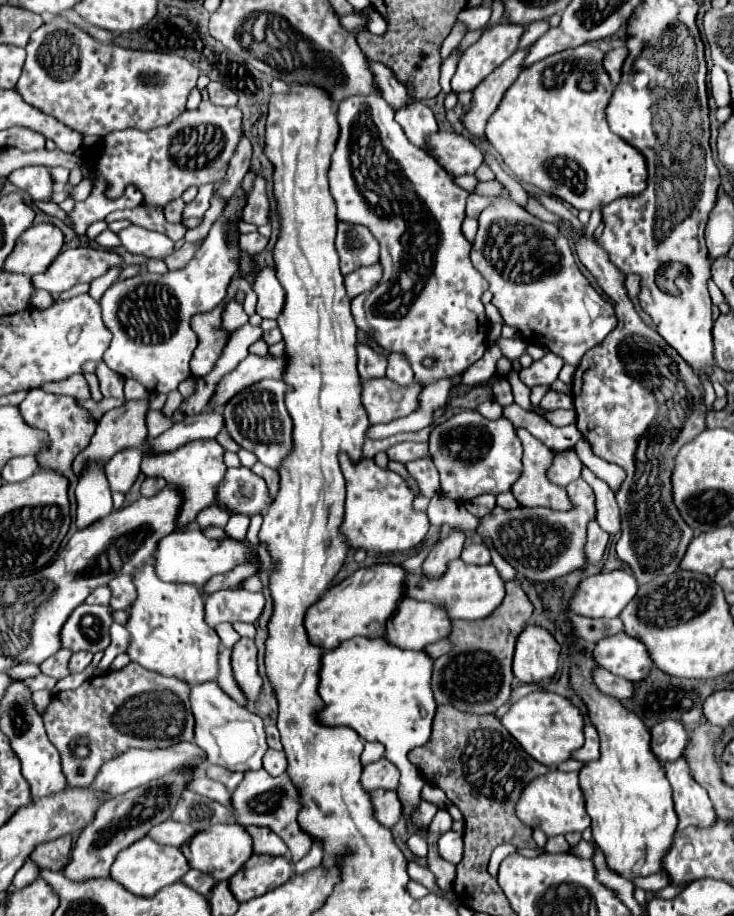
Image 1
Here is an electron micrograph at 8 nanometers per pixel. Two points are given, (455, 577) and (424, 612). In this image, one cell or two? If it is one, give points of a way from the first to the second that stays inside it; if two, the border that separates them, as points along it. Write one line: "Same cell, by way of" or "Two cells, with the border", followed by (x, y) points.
Two cells, with the border (406, 596), (420, 602), (426, 601), (440, 605), (440, 608), (448, 611), (448, 616), (452, 620)

